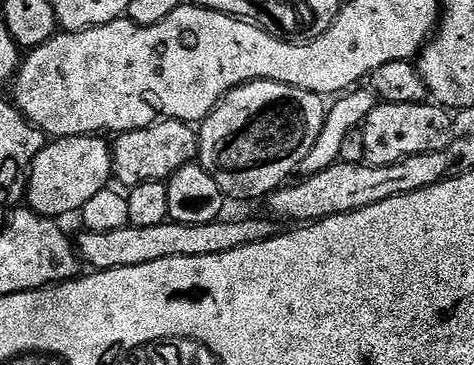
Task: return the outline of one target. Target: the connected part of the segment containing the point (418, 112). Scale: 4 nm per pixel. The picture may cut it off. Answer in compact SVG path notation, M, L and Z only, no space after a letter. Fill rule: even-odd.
M429 101L416 104L392 104L382 102L375 105L360 129L364 136L366 162L372 166L396 164L408 156L420 156L424 152L436 152L452 140L450 134L451 111L445 106L431 104Z

